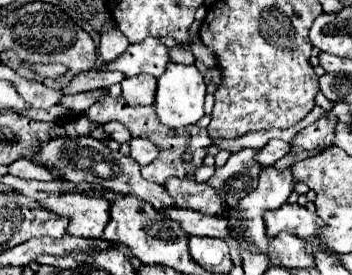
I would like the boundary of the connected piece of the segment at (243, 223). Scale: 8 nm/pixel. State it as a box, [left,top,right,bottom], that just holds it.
[226,167,298,251]

